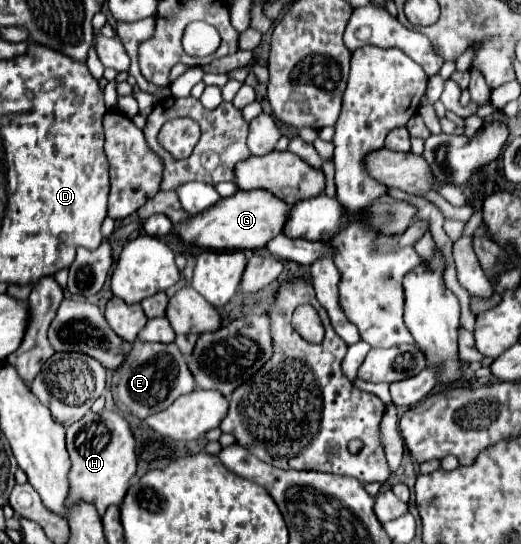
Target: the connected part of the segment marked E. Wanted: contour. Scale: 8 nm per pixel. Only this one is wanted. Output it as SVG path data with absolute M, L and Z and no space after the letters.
M134 341L132 353L126 357L116 377L118 377L118 385L114 385L114 395L120 411L140 419L160 413L162 409L172 405L178 397L190 393L196 387L188 363L174 343L166 345L166 343Z

